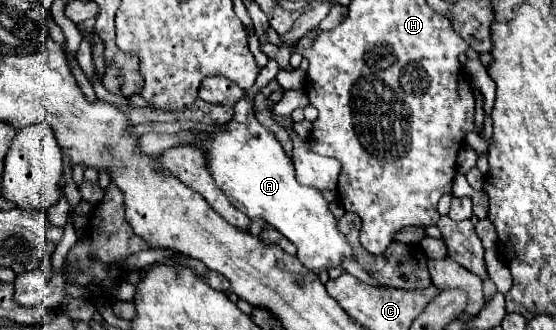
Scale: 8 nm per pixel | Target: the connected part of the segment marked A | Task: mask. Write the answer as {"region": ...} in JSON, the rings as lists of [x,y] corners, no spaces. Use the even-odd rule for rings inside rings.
{"region":[[[268,60],[268,64],[260,70],[254,88],[248,88],[246,96],[234,106],[234,118],[228,124],[228,132],[214,134],[212,142],[202,142],[200,146],[210,156],[212,178],[230,198],[234,208],[244,212],[250,220],[262,218],[266,224],[284,234],[296,246],[298,260],[314,274],[320,274],[330,268],[342,268],[344,260],[354,260],[354,256],[322,192],[296,182],[290,156],[284,152],[276,136],[254,116],[254,96],[276,76],[278,68],[280,66],[274,60]]]}

